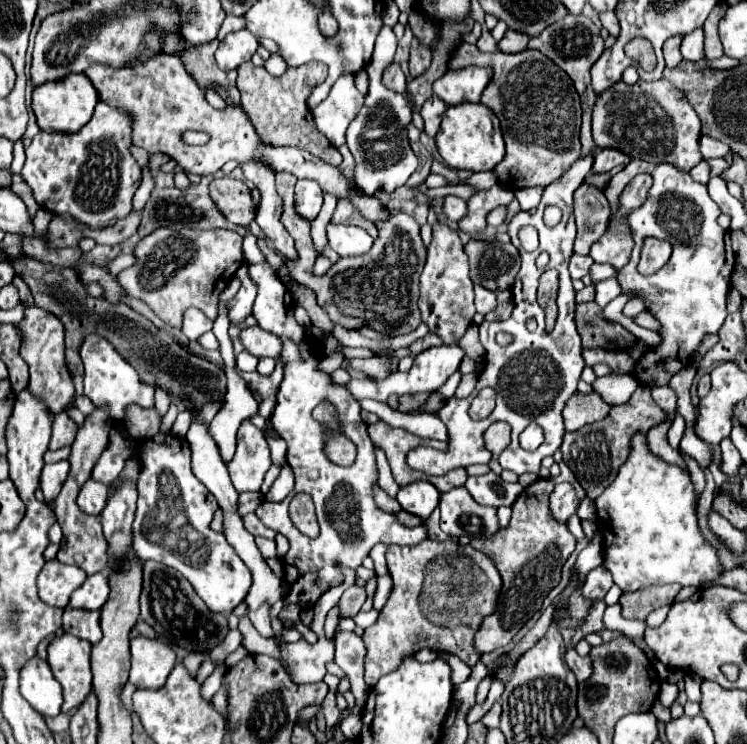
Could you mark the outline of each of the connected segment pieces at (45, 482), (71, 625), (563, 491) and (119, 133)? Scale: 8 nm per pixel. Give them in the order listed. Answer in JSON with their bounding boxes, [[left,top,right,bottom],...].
[[40,461,70,505],[64,607,102,643],[550,483,578,523],[22,103,142,227]]

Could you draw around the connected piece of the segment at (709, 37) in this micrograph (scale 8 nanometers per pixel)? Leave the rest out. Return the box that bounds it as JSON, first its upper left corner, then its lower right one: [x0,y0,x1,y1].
[704,1,729,60]

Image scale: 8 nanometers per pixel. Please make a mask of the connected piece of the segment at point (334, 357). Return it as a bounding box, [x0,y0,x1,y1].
[320,351,344,375]

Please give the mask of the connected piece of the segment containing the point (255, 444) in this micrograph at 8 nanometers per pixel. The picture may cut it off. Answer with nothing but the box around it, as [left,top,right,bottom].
[228,419,270,493]

